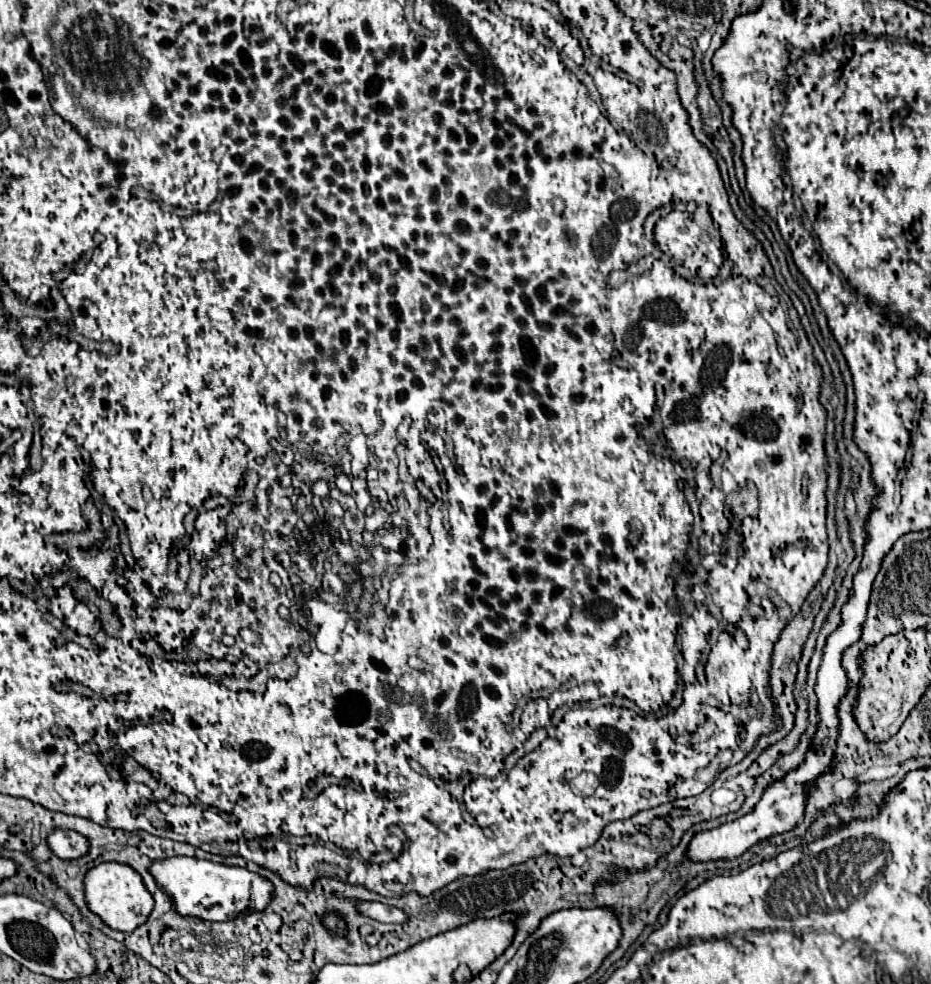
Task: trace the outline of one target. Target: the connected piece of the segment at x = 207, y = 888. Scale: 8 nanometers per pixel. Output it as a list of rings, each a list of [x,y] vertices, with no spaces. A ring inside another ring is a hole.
[[[197,857],[155,859],[149,865],[149,873],[181,917],[197,917],[203,921],[227,921],[243,917],[251,911],[263,911],[269,905],[273,893],[271,883],[257,873]]]

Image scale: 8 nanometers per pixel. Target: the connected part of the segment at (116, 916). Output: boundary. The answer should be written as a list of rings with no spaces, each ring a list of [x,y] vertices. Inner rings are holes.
[[[101,863],[85,875],[85,901],[107,927],[125,933],[143,925],[153,909],[153,899],[147,893],[141,877],[131,867],[121,863]]]

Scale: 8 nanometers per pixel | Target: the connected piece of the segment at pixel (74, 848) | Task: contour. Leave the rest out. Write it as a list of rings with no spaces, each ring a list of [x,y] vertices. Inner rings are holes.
[[[53,829],[47,835],[47,845],[51,849],[51,853],[59,859],[81,859],[89,853],[91,843],[85,835],[81,835],[79,831],[65,831],[65,829]]]

